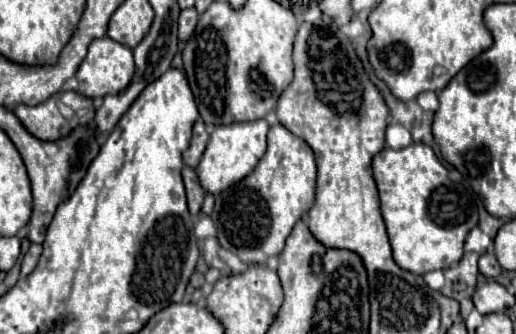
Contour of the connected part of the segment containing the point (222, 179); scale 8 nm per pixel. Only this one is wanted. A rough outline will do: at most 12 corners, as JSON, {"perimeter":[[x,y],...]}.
{"perimeter":[[266,119],[214,127],[196,167],[218,195],[266,153]]}

